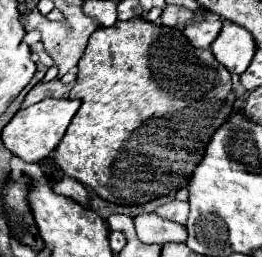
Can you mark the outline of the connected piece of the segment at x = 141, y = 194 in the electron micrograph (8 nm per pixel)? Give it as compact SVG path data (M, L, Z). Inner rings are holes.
M144 18L98 28L88 40L78 70L70 98L80 98L82 106L56 146L54 160L68 176L92 188L102 200L112 204L146 204L186 188L192 170L204 156L204 146L212 130L226 122L226 116L234 110L234 94L230 94L232 76L216 62L212 52L194 48L178 28L156 26ZM186 106L190 108L188 116L170 116Z

